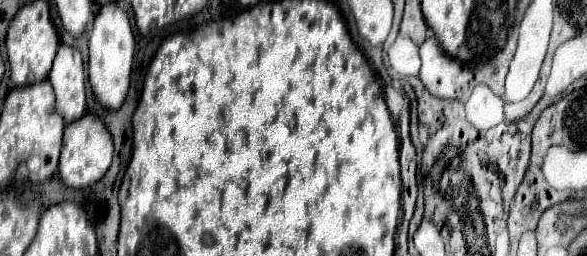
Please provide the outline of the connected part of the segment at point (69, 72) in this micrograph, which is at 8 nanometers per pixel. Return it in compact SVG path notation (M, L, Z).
M60 44L48 80L54 86L56 96L52 110L60 114L66 124L80 120L86 112L84 64L80 50Z

